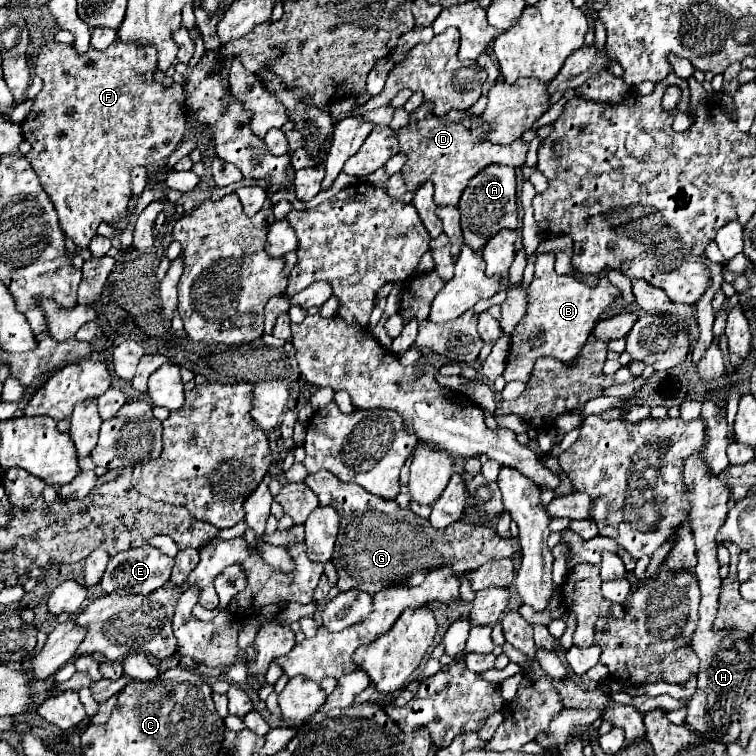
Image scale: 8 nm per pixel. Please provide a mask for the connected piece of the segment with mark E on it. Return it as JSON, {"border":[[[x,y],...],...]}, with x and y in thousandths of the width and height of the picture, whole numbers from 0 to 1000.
{"border":[[[192,722],[192,725],[179,725],[179,728],[165,728],[157,730],[155,735],[149,735],[142,746],[142,754],[134,765],[134,778],[144,786],[197,786],[208,778],[213,778],[224,762],[226,762],[226,751],[229,751],[229,738],[213,733],[208,725],[202,722]]]}

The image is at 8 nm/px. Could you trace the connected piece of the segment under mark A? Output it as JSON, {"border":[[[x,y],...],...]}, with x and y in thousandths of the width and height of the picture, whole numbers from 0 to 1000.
{"border":[[[647,217],[626,233],[620,246],[612,251],[607,265],[610,278],[610,304],[615,323],[626,331],[639,331],[642,323],[668,299],[684,299],[684,270],[681,270],[681,225],[663,217]]]}

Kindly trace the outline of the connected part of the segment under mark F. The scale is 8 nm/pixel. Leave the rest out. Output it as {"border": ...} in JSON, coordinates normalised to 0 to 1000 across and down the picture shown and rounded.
{"border":[[[152,53],[144,63],[139,66],[123,66],[118,63],[118,69],[112,74],[102,74],[97,69],[97,63],[91,63],[91,58],[75,58],[75,56],[62,56],[46,82],[46,95],[49,101],[54,101],[57,106],[57,116],[54,122],[46,127],[46,138],[38,148],[38,153],[30,159],[28,172],[30,172],[30,183],[41,188],[41,201],[33,206],[36,214],[41,217],[41,222],[49,228],[57,251],[65,257],[67,267],[73,270],[73,278],[78,283],[78,296],[86,307],[86,312],[91,312],[102,328],[115,331],[120,315],[128,310],[128,299],[135,294],[146,295],[156,291],[156,304],[164,304],[171,294],[168,284],[168,267],[173,259],[173,249],[171,249],[171,233],[173,233],[173,222],[184,220],[184,217],[194,217],[197,212],[218,212],[224,209],[224,204],[234,196],[234,190],[242,183],[245,175],[245,135],[242,135],[242,119],[239,114],[213,114],[205,111],[202,106],[202,95],[208,87],[208,69],[202,69],[202,63],[181,63],[181,58],[165,58],[160,53]]]}

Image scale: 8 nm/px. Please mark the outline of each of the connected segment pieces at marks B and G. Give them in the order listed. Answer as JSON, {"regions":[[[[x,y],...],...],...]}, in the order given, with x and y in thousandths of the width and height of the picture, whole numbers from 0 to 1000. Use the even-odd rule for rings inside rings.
{"regions":[[[[731,333],[713,336],[708,344],[708,365],[700,381],[697,413],[676,442],[673,476],[665,492],[668,505],[676,503],[697,505],[700,492],[705,489],[705,481],[713,471],[729,471],[753,481],[766,468],[769,458],[776,452],[795,413],[806,407],[813,399],[813,394],[821,392],[821,384],[813,381],[803,368],[795,368],[787,381],[779,381],[776,376],[761,370],[753,362],[750,365],[737,362],[731,357],[731,349],[734,349]]],[[[433,622],[409,627],[403,640],[422,656],[425,667],[438,667],[448,680],[448,709],[440,730],[440,749],[446,751],[446,778],[451,783],[472,778],[488,788],[520,775],[554,775],[573,751],[594,749],[604,759],[623,757],[652,738],[679,735],[684,720],[660,712],[657,701],[642,693],[618,693],[612,685],[594,693],[589,701],[575,701],[567,688],[528,672],[520,661],[499,659],[483,651],[475,640],[451,638]]]]}

